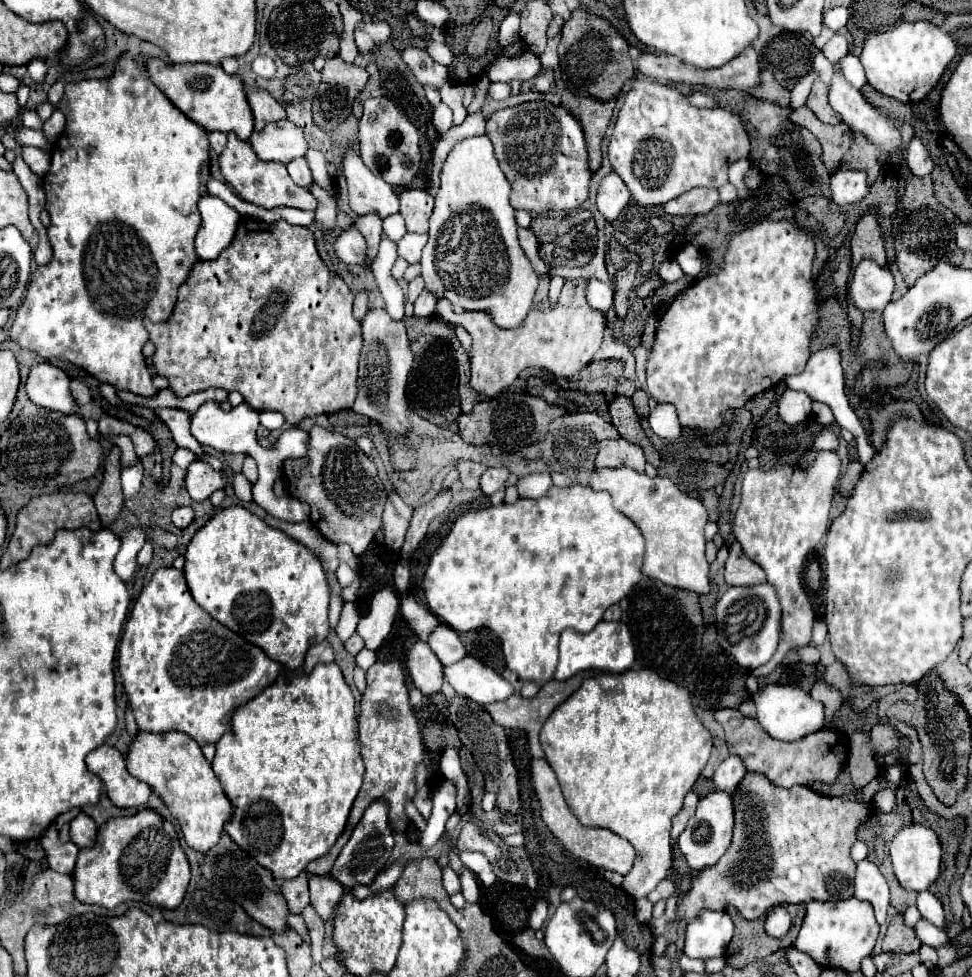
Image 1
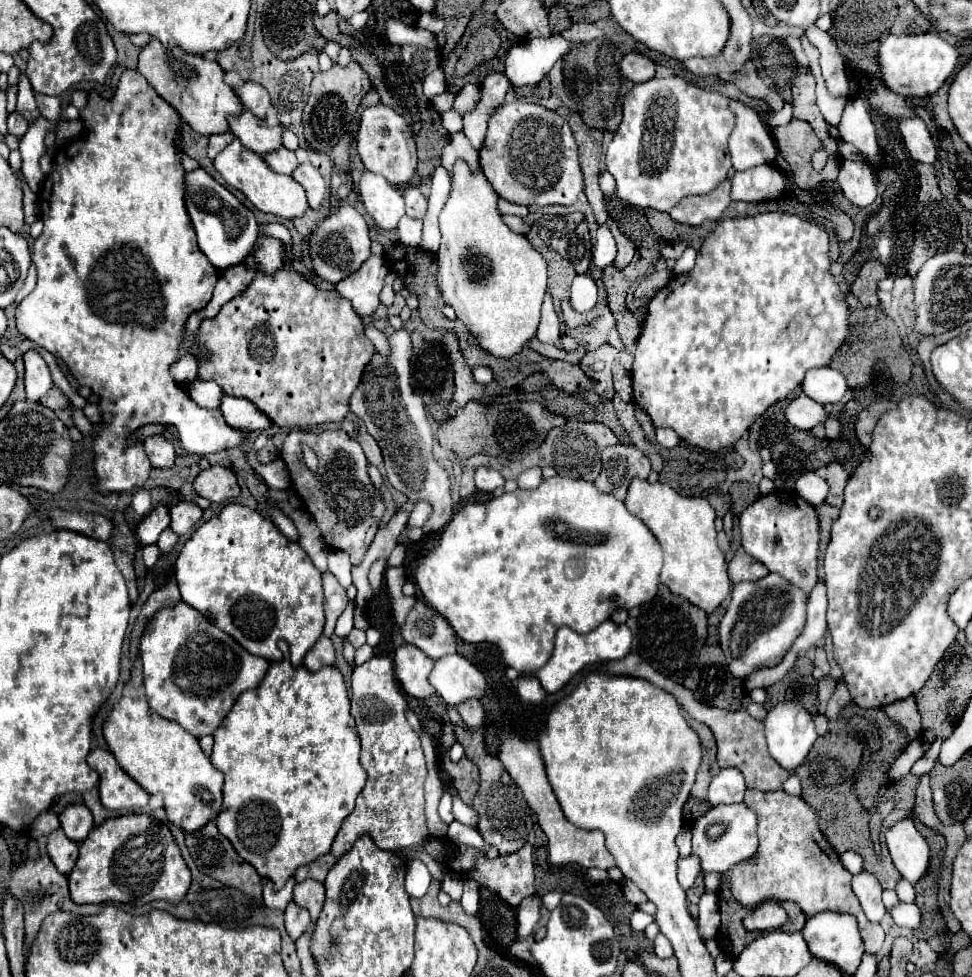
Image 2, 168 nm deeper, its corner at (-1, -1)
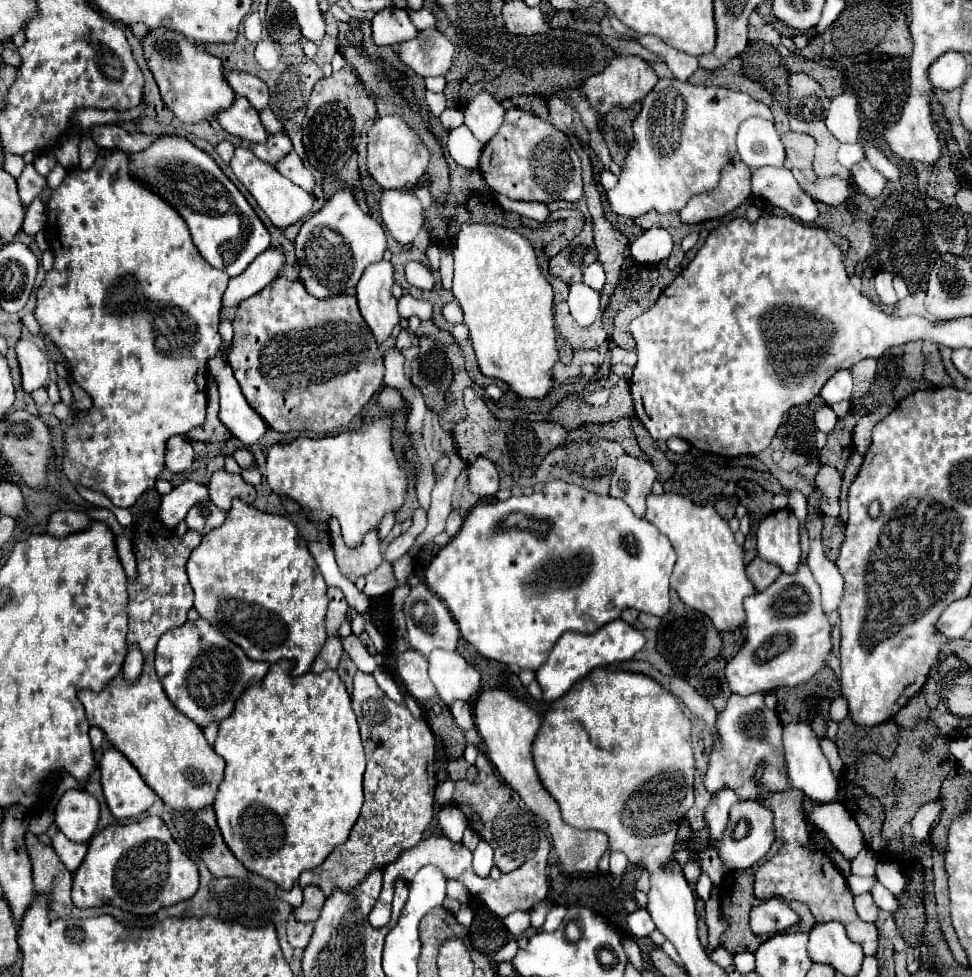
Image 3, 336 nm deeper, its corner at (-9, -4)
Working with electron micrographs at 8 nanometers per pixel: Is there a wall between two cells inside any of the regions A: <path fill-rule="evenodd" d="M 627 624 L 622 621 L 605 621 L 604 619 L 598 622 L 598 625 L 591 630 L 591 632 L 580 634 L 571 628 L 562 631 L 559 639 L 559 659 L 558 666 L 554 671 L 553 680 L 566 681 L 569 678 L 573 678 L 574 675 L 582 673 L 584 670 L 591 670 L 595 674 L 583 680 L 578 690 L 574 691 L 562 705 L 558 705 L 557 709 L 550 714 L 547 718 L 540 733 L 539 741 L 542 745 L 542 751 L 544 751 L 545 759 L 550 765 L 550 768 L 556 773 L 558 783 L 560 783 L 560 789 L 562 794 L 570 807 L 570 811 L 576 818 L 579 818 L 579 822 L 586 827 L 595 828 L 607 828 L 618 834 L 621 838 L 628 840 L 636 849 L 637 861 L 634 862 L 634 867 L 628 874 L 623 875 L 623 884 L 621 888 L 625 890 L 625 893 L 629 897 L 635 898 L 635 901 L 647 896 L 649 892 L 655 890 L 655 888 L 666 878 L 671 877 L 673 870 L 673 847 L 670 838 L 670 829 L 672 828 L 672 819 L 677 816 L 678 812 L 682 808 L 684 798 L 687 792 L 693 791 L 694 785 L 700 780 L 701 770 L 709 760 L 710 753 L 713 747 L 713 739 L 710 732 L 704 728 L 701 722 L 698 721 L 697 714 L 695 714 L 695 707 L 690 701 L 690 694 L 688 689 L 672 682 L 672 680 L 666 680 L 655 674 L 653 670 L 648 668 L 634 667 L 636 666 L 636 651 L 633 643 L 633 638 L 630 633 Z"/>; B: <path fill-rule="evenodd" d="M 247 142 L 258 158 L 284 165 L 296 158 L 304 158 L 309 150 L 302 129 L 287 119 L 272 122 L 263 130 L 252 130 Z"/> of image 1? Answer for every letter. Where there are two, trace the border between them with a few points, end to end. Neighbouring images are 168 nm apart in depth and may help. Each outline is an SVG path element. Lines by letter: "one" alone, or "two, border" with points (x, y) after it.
A: two, border (634, 667), (620, 672), (597, 671), (595, 673)
B: one

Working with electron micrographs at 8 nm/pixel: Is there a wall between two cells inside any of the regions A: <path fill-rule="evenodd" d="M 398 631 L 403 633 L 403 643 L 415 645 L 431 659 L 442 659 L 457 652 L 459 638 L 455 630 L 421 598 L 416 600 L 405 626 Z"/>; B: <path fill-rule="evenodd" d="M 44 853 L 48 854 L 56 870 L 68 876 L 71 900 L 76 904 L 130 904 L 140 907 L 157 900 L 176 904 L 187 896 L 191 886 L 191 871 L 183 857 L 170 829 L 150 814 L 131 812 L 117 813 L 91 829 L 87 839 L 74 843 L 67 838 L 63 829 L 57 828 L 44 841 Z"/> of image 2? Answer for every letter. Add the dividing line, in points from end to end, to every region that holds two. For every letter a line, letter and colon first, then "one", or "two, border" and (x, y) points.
A: one
B: two, border (79, 844), (77, 858), (69, 875)

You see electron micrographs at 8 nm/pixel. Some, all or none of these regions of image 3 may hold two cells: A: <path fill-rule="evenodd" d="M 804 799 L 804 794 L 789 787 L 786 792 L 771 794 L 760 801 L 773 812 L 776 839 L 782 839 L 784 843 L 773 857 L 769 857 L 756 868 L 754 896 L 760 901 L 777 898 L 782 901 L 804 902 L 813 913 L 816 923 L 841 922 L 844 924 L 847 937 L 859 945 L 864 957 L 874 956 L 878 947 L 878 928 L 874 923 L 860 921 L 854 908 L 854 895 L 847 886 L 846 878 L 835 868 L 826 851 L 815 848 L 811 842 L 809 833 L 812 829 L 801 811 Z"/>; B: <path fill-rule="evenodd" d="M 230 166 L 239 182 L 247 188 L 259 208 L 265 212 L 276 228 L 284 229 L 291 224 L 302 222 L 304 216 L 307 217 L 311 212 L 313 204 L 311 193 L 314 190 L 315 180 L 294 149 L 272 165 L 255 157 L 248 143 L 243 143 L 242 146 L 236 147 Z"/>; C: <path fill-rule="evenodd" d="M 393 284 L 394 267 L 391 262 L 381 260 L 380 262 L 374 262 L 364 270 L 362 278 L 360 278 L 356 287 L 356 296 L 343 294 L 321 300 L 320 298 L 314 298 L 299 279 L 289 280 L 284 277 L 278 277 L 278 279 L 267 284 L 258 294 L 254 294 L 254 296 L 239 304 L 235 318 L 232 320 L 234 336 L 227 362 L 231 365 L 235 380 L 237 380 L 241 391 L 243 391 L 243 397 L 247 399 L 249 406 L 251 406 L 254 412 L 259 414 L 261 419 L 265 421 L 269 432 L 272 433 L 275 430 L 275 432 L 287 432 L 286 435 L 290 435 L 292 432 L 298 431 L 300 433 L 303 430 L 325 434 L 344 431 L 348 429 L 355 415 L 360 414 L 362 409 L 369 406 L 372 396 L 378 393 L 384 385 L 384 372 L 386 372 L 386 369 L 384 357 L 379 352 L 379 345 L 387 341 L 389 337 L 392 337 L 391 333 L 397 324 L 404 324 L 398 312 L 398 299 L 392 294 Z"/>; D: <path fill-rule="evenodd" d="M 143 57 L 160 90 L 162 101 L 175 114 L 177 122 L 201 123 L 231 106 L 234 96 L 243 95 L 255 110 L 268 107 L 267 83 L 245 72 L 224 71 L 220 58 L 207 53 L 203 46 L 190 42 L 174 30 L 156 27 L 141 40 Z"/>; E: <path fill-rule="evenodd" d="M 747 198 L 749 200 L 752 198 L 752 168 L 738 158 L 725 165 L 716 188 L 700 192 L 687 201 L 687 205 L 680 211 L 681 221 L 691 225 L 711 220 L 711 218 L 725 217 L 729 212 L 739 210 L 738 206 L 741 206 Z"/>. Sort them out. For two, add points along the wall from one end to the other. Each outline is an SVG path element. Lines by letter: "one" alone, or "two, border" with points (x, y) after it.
A: one
B: two, border (274, 165), (284, 176), (310, 193)
C: two, border (356, 296), (359, 313), (378, 345)
D: two, border (224, 71), (226, 83), (236, 94)
E: one

